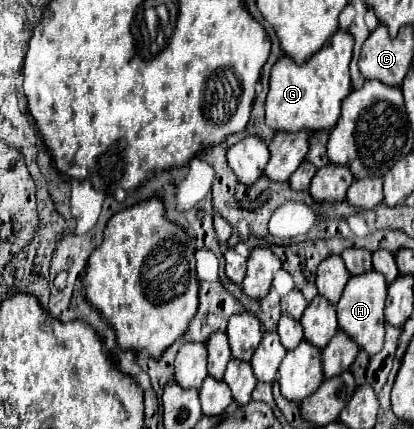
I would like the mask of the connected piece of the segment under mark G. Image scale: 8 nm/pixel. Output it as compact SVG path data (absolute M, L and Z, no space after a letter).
M338 30L310 60L304 64L292 62L282 56L274 64L270 74L270 90L266 98L266 124L276 132L298 132L298 130L332 130L340 118L340 106L350 92L350 60L352 44L348 32Z

